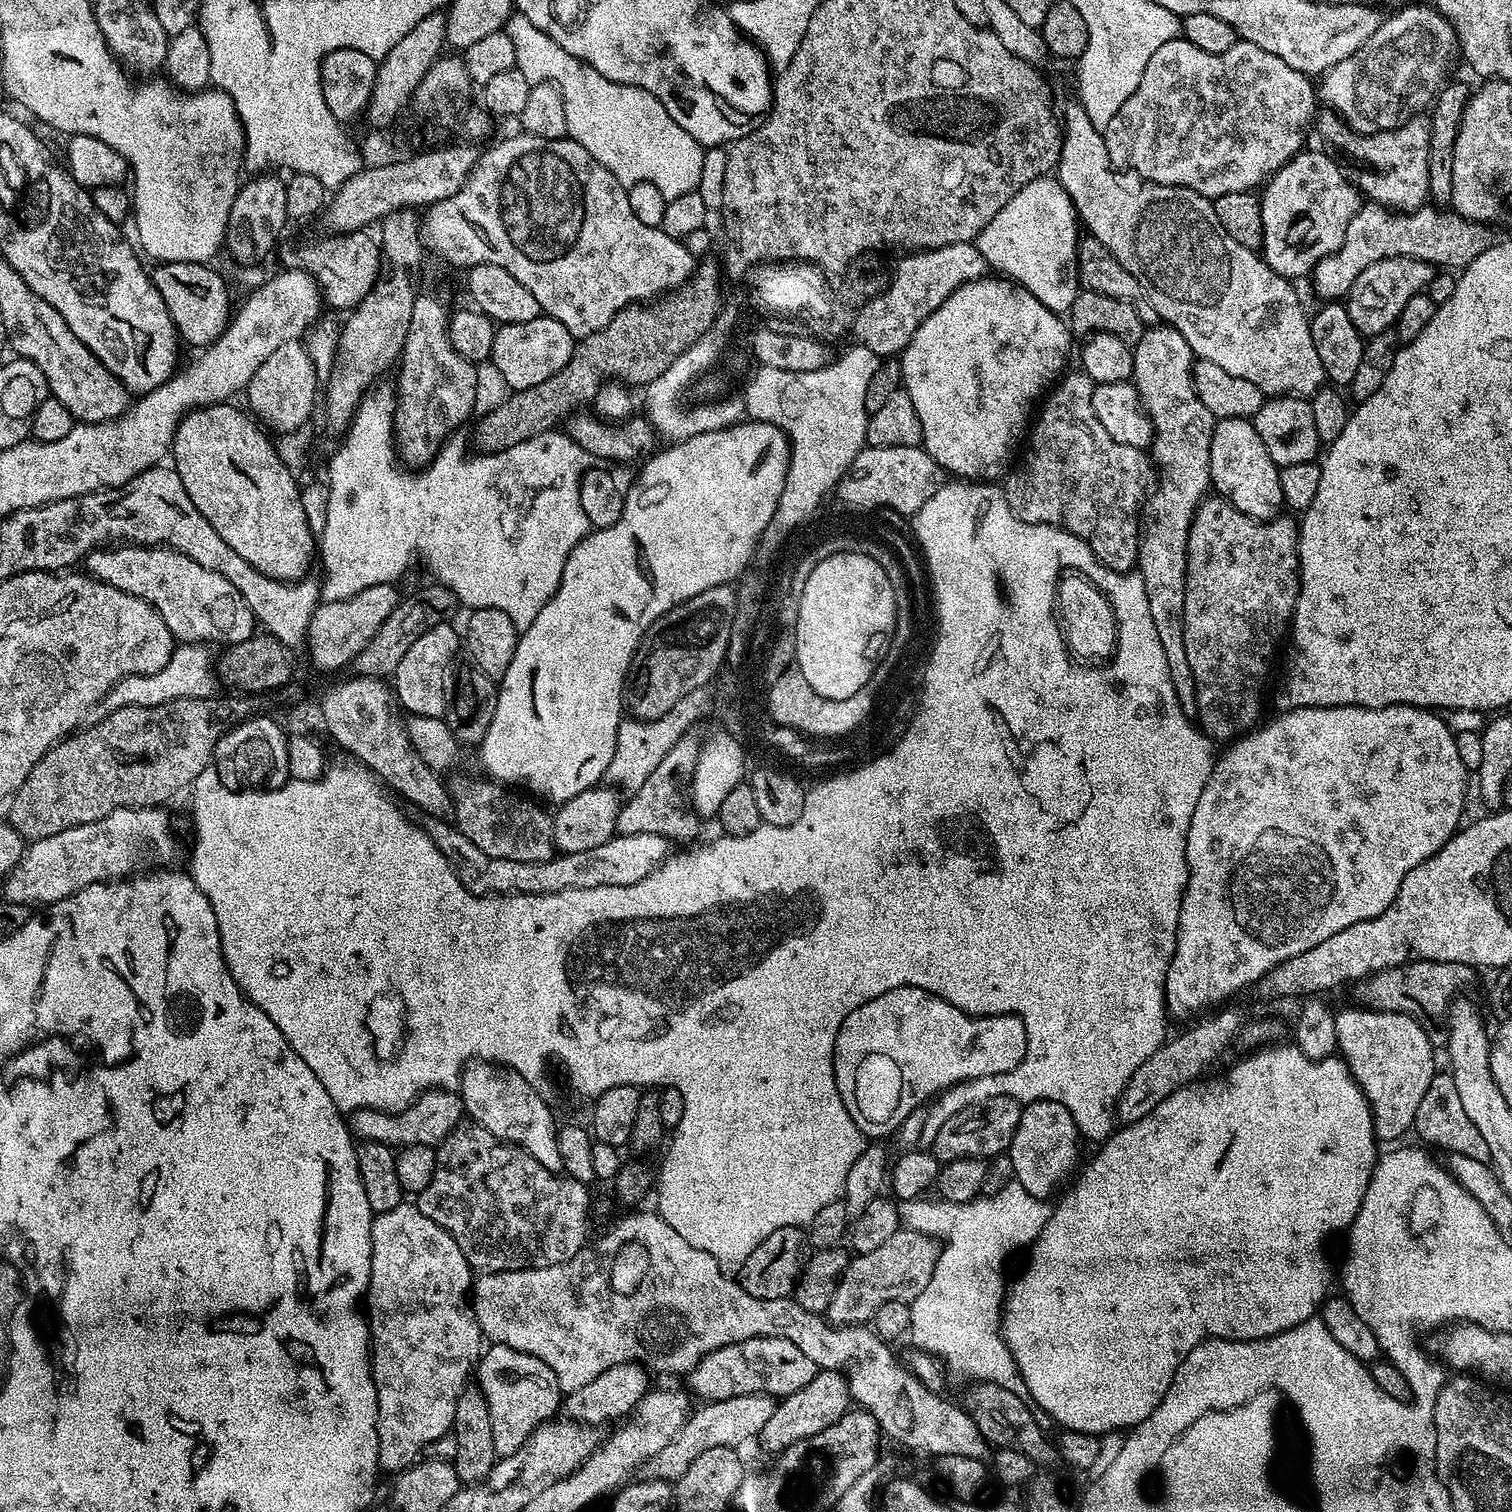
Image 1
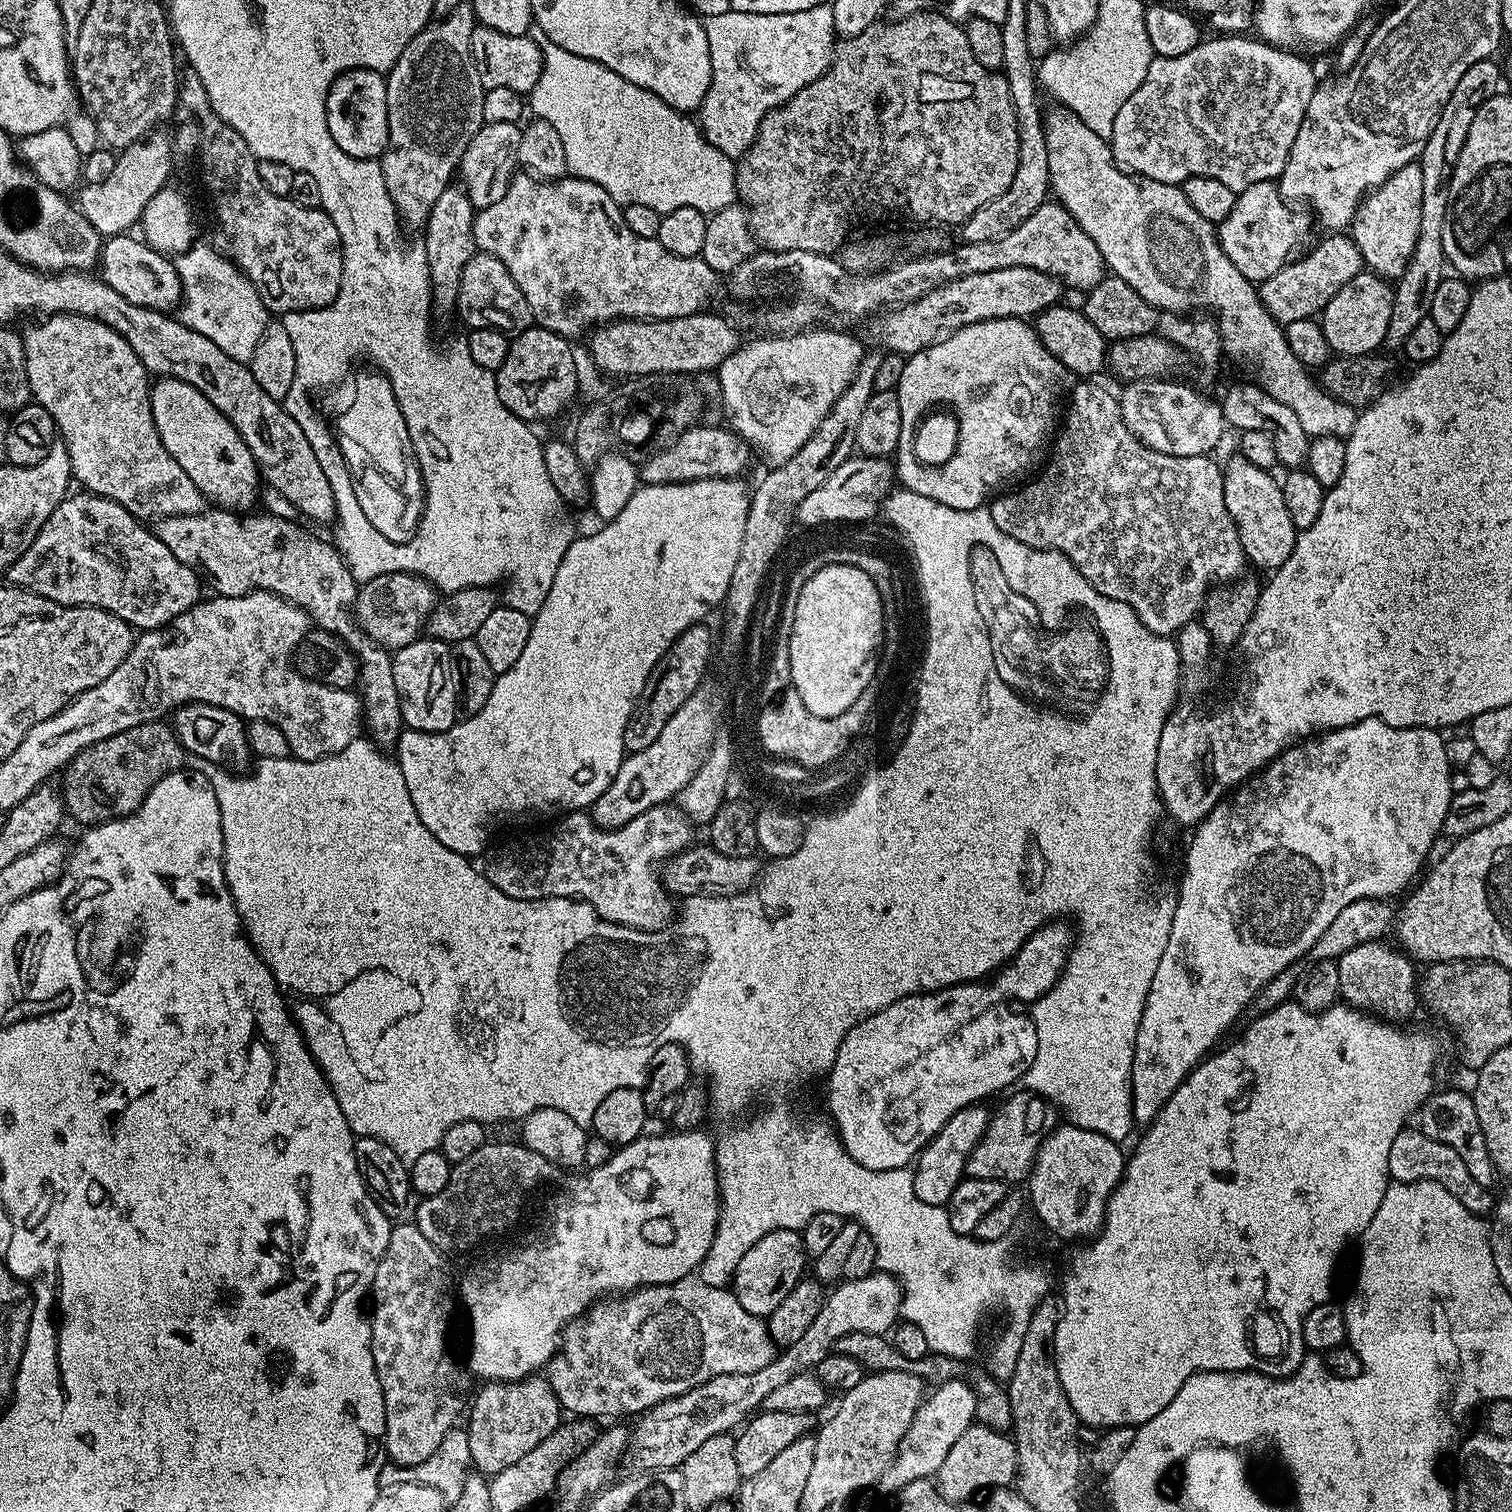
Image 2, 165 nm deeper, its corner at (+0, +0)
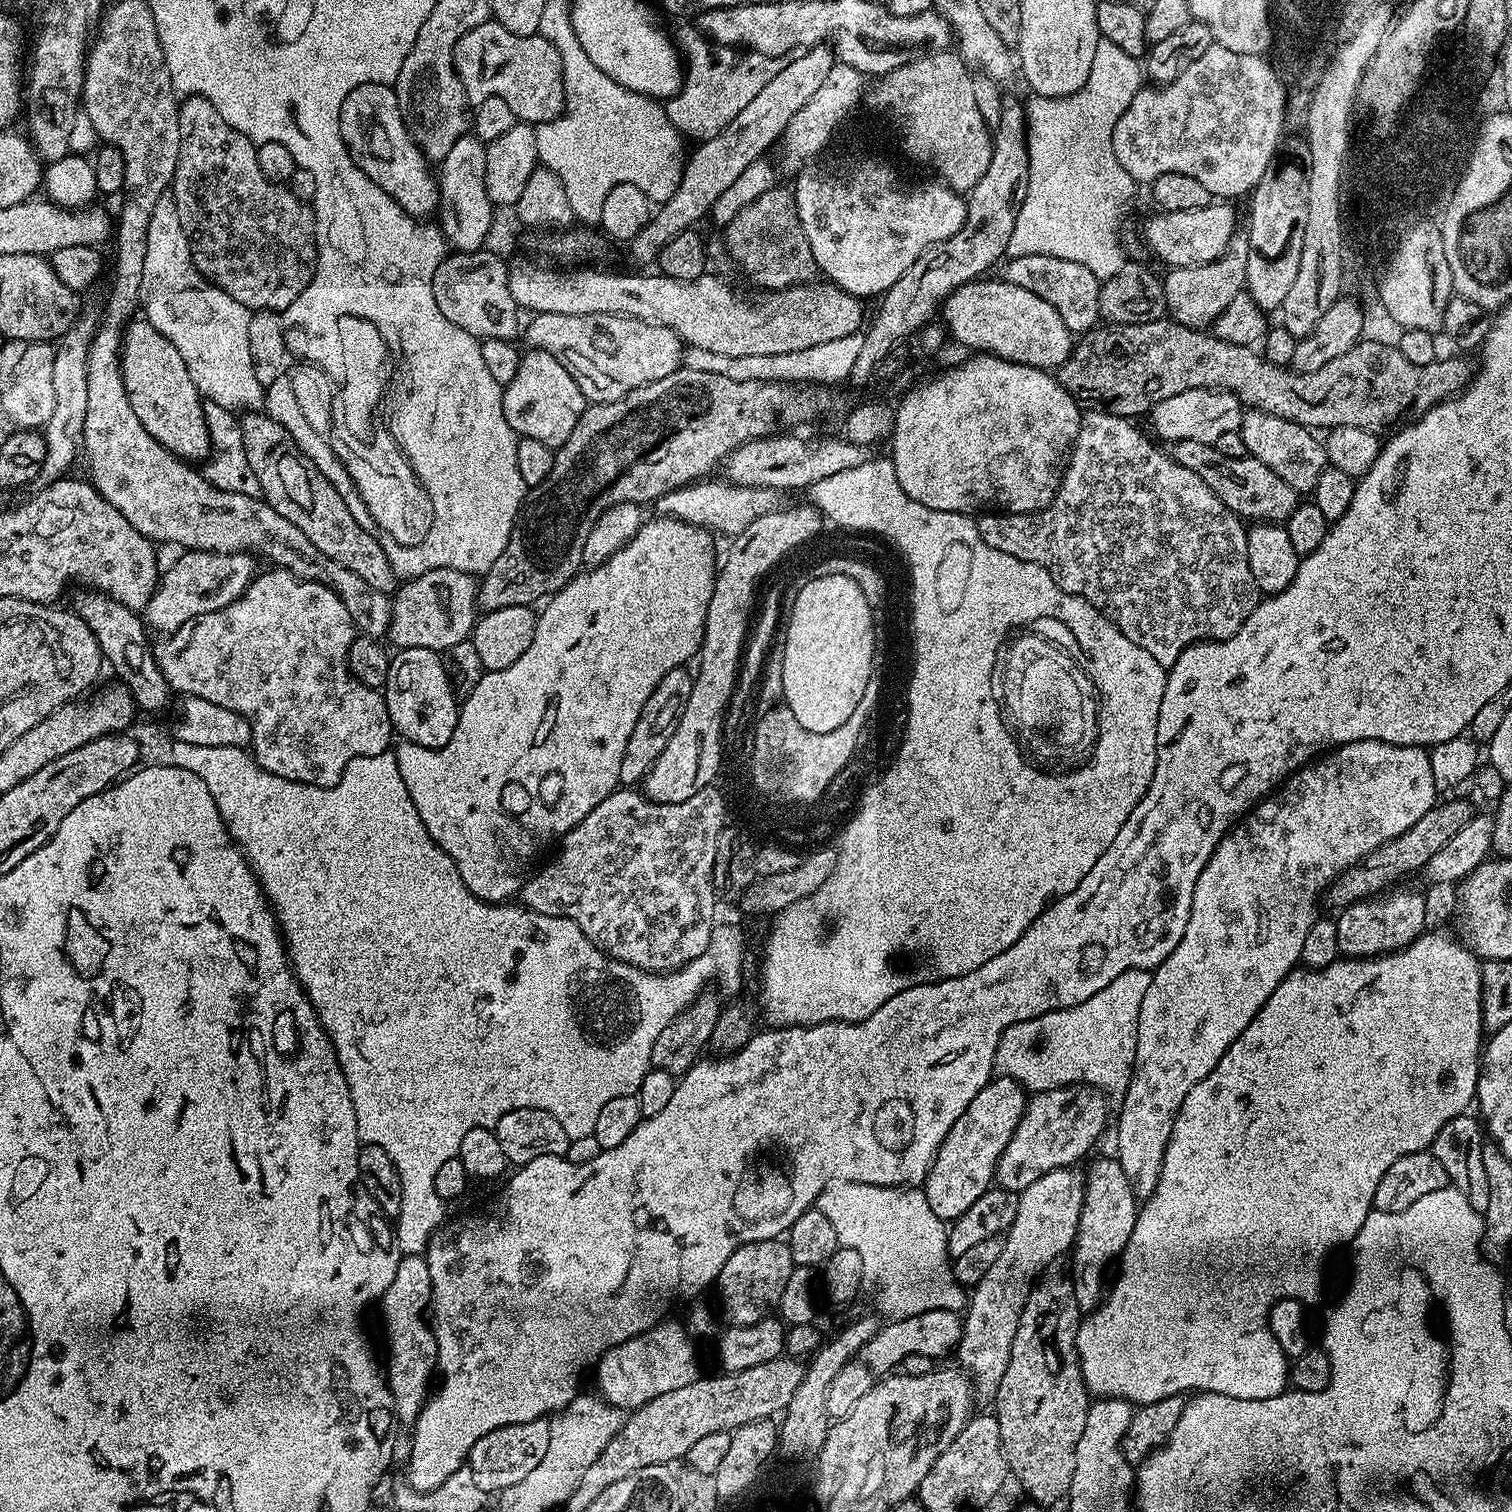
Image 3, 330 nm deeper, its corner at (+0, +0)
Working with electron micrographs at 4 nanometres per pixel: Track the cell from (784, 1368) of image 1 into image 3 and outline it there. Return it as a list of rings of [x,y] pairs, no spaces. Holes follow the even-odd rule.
[[[930,1310],[926,1314],[918,1314],[910,1318],[902,1318],[891,1322],[881,1323],[880,1328],[860,1347],[859,1363],[865,1364],[874,1374],[888,1374],[899,1369],[903,1359],[910,1354],[939,1358],[953,1351],[960,1343],[960,1329],[962,1320],[955,1312],[946,1310]]]

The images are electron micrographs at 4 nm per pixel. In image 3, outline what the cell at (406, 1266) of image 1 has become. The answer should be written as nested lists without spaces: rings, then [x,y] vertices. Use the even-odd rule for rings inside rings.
[[[423,1255],[404,1256],[401,1259],[398,1270],[394,1274],[394,1280],[384,1289],[384,1295],[379,1297],[380,1304],[380,1324],[384,1327],[384,1336],[388,1339],[388,1372],[386,1368],[386,1383],[390,1397],[390,1408],[395,1419],[400,1420],[407,1426],[415,1425],[418,1414],[424,1408],[424,1401],[430,1395],[428,1388],[428,1375],[434,1372],[434,1336],[429,1325],[416,1324],[420,1320],[420,1315],[425,1315],[432,1298],[432,1283],[430,1282],[430,1270],[427,1259]]]

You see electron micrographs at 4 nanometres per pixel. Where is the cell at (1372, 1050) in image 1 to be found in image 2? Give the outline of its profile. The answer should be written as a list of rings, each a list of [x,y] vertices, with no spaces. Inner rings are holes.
[[[1383,939],[1362,942],[1352,950],[1346,950],[1336,961],[1338,966],[1339,999],[1352,1008],[1367,1012],[1379,1019],[1389,1022],[1404,1022],[1412,1016],[1412,1011],[1418,1008],[1418,968],[1415,963],[1399,947],[1384,944]]]

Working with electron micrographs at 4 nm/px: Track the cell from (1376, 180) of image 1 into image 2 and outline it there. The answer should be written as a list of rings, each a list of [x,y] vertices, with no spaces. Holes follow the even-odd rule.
[[[1413,162],[1390,174],[1382,186],[1360,201],[1350,225],[1350,235],[1371,271],[1385,278],[1399,278],[1406,270],[1408,259],[1414,254],[1421,226],[1422,170],[1419,163]]]

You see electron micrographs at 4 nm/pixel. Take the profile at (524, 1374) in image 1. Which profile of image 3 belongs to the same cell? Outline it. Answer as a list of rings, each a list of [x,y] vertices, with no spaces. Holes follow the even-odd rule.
[[[541,1418],[534,1422],[522,1422],[521,1424],[507,1424],[498,1430],[490,1430],[468,1452],[466,1461],[466,1472],[474,1486],[485,1494],[503,1493],[506,1488],[513,1488],[518,1482],[542,1462],[546,1454],[546,1445],[550,1443],[550,1423]]]

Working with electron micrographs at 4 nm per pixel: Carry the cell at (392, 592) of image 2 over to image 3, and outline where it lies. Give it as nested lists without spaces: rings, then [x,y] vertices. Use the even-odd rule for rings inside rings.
[[[435,568],[421,576],[405,579],[396,588],[390,600],[388,614],[387,639],[392,639],[391,647],[402,648],[428,648],[432,652],[447,653],[450,646],[458,646],[458,642],[469,639],[472,628],[478,619],[476,606],[476,589],[478,580],[471,572],[459,572],[453,568]]]

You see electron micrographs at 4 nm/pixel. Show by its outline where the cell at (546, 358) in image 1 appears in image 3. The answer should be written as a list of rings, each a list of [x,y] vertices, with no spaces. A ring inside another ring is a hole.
[[[534,348],[525,351],[518,362],[518,371],[514,378],[503,385],[504,397],[502,406],[506,414],[506,422],[520,438],[538,438],[547,448],[561,448],[574,434],[574,426],[578,426],[578,418],[582,418],[586,401],[578,382],[554,358],[554,354],[546,354],[546,350]]]

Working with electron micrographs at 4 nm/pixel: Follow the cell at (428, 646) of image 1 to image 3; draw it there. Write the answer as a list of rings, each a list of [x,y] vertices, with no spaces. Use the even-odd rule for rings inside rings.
[[[402,648],[388,661],[388,677],[382,689],[390,722],[409,744],[441,748],[450,742],[458,722],[458,697],[448,681],[441,653],[428,648]]]

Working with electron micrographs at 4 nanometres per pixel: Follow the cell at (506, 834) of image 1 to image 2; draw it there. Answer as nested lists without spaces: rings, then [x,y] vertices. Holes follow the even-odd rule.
[[[659,804],[638,814],[638,818],[630,818],[630,822],[617,828],[598,827],[591,815],[584,810],[569,812],[557,820],[560,821],[557,822],[556,829],[546,833],[544,840],[532,840],[521,848],[512,848],[509,852],[494,857],[486,867],[489,882],[498,886],[502,894],[519,900],[584,900],[604,920],[627,928],[640,928],[644,932],[659,930],[669,923],[674,900],[664,887],[662,869],[673,856],[693,843],[694,825],[687,814],[681,812],[679,807]]]

